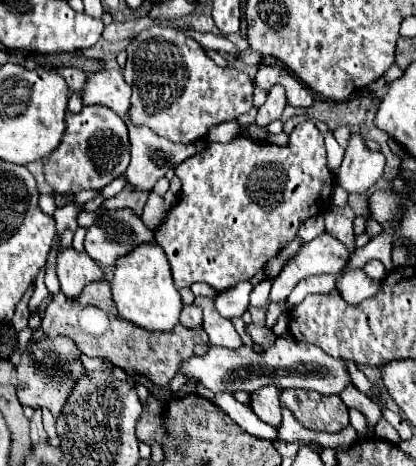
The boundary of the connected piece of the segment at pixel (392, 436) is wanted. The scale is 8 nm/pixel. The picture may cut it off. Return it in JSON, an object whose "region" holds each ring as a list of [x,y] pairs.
{"region":[[[380,417],[380,421],[376,423],[376,437],[384,441],[388,441],[393,445],[398,445],[400,443],[400,437],[398,437],[398,432],[384,417]]]}

